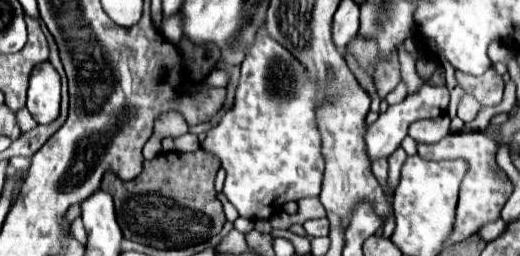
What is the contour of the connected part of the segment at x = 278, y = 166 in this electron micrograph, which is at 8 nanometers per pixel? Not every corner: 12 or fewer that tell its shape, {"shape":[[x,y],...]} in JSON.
{"shape":[[259,31],[203,149],[241,217],[319,195],[307,69]]}

